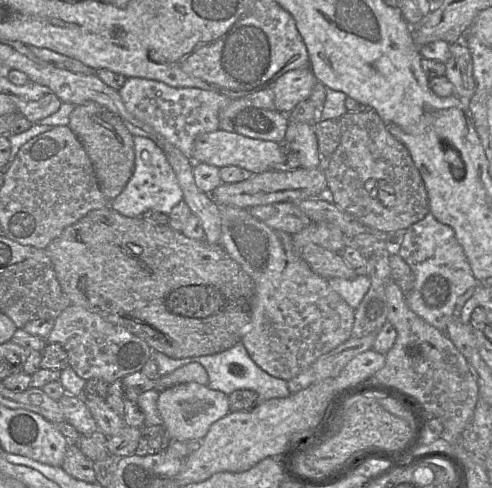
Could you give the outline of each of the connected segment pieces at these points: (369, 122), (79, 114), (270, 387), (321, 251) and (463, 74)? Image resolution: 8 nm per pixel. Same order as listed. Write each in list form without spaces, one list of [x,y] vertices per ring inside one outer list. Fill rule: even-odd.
[[[372,108],[362,112],[347,111],[338,120],[341,128],[340,144],[323,162],[327,196],[360,223],[385,233],[405,230],[422,220],[430,212],[422,176],[407,148],[387,130],[378,113]]]
[[[93,101],[76,105],[69,116],[68,126],[81,141],[93,165],[99,187],[111,202],[123,191],[134,172],[134,136],[117,115]]]
[[[241,341],[229,349],[213,355],[175,359],[170,358],[163,353],[154,351],[151,356],[156,360],[159,377],[167,375],[188,363],[200,363],[206,369],[209,377],[207,386],[211,389],[219,390],[225,393],[227,396],[238,389],[253,390],[260,396],[262,400],[268,400],[272,398],[285,398],[291,394],[288,389],[287,381],[273,377],[262,370],[251,359]]]
[[[309,243],[301,250],[301,257],[318,275],[330,278],[352,279],[357,273],[344,260],[341,253],[335,253],[317,244]]]
[[[462,39],[451,43],[449,50],[445,76],[452,82],[455,95],[471,99],[476,90],[471,53]]]

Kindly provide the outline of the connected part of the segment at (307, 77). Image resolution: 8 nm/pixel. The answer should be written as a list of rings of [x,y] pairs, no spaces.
[[[310,67],[289,70],[282,74],[270,85],[275,109],[288,114],[299,102],[310,97],[317,82]]]

